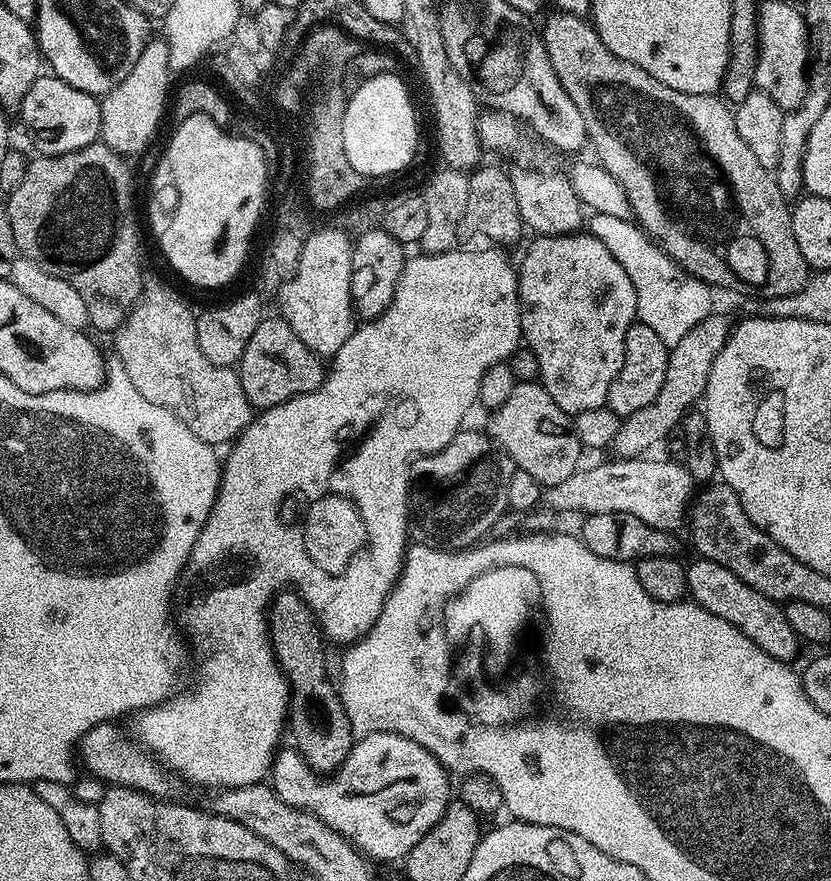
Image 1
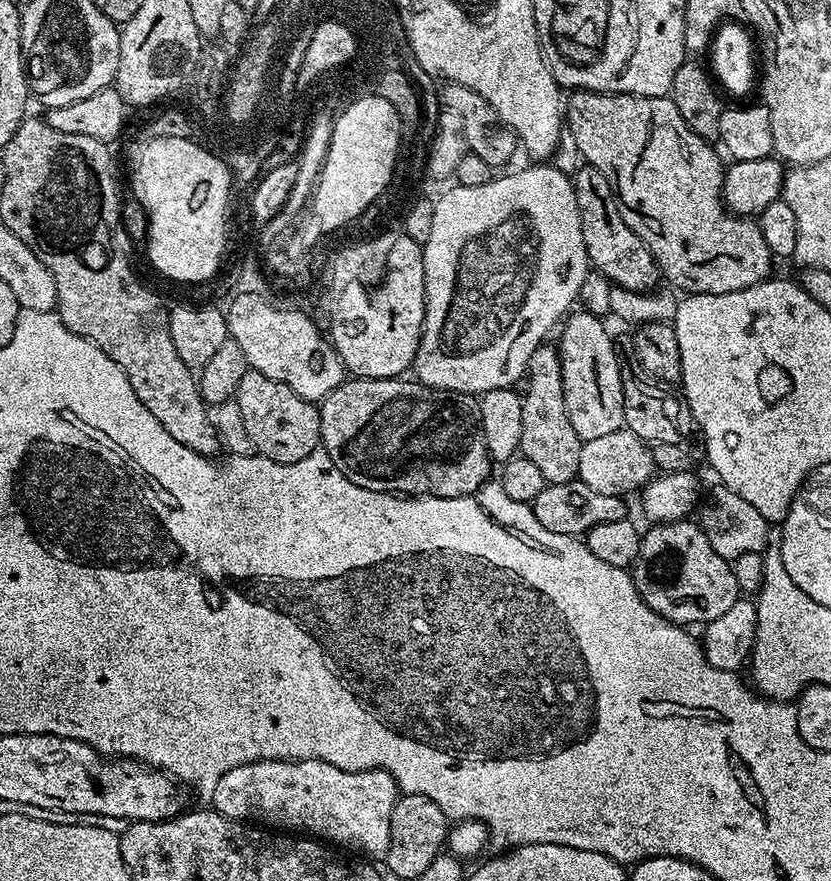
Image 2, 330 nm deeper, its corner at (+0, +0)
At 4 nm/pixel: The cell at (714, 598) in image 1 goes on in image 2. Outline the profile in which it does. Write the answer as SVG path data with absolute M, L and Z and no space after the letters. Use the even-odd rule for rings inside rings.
M685 518L668 523L657 523L649 527L649 532L645 531L640 545L640 558L638 568L648 572L648 581L639 585L640 594L644 601L662 618L666 618L672 624L681 626L703 626L709 624L714 618L721 614L726 614L734 602L741 599L742 593L738 582L734 582L734 570L729 561L722 559L710 546L706 534L700 528L699 523Z

